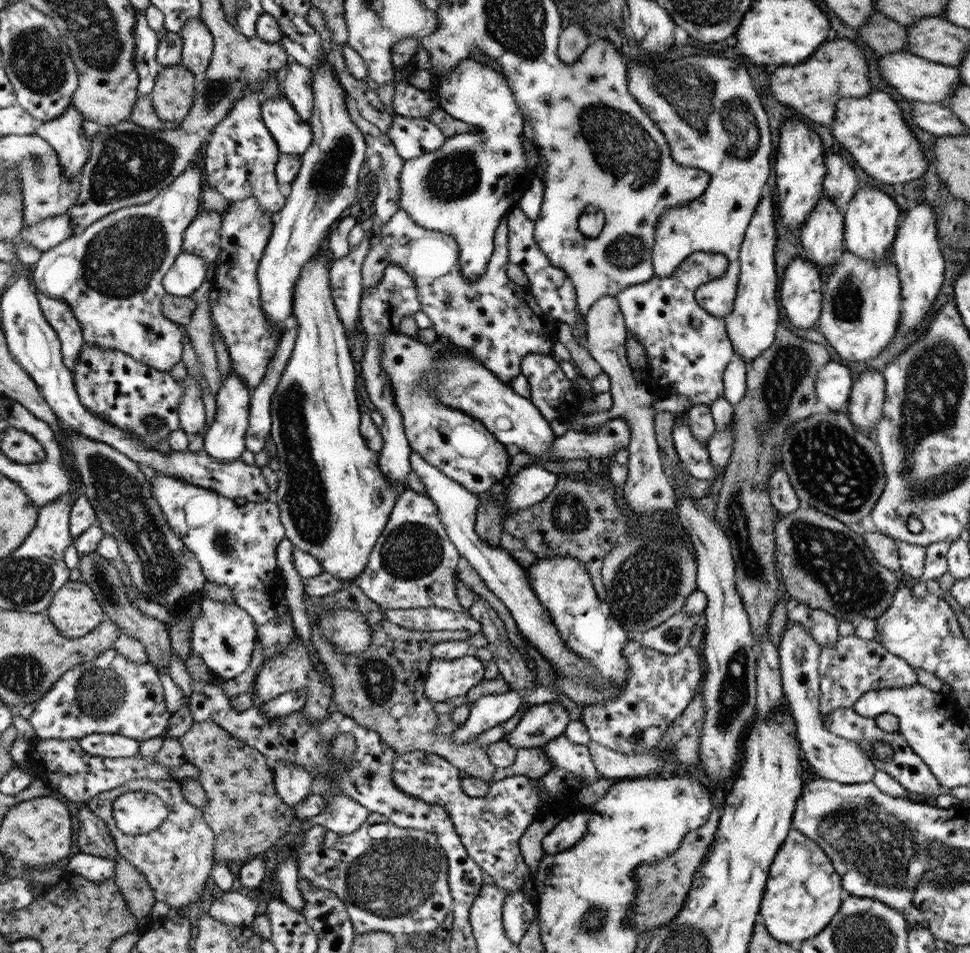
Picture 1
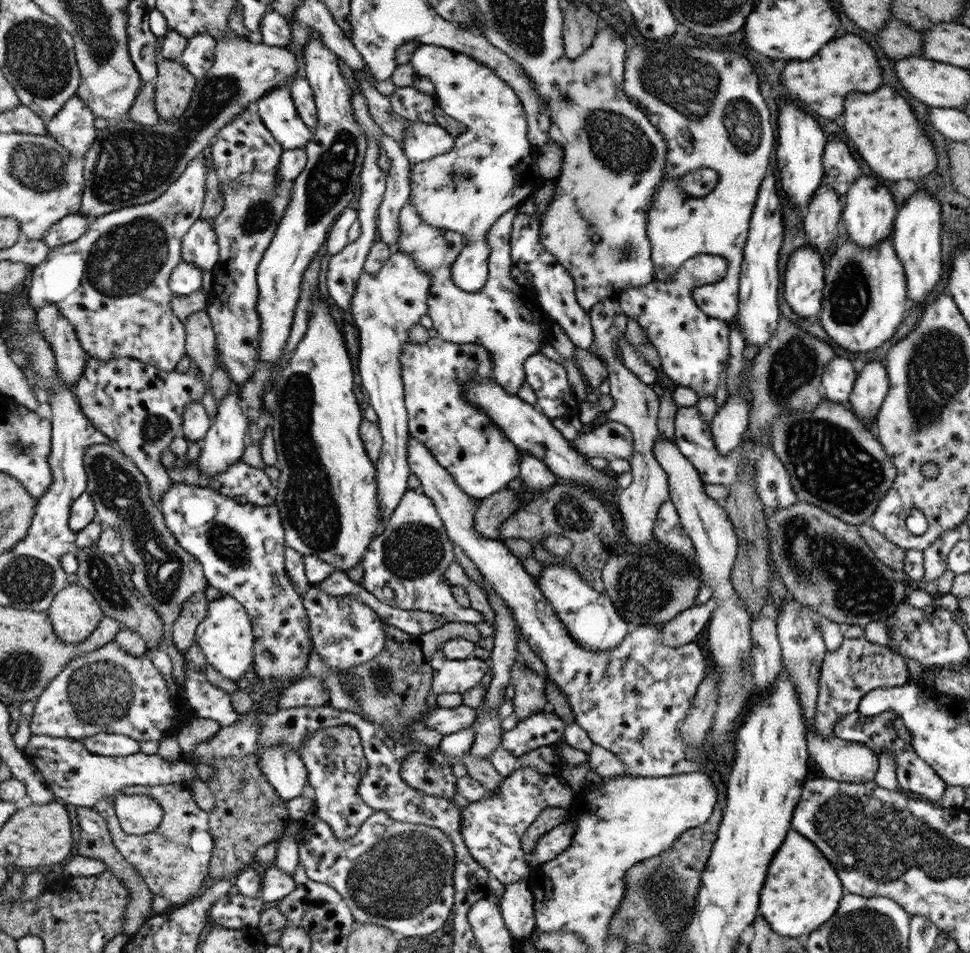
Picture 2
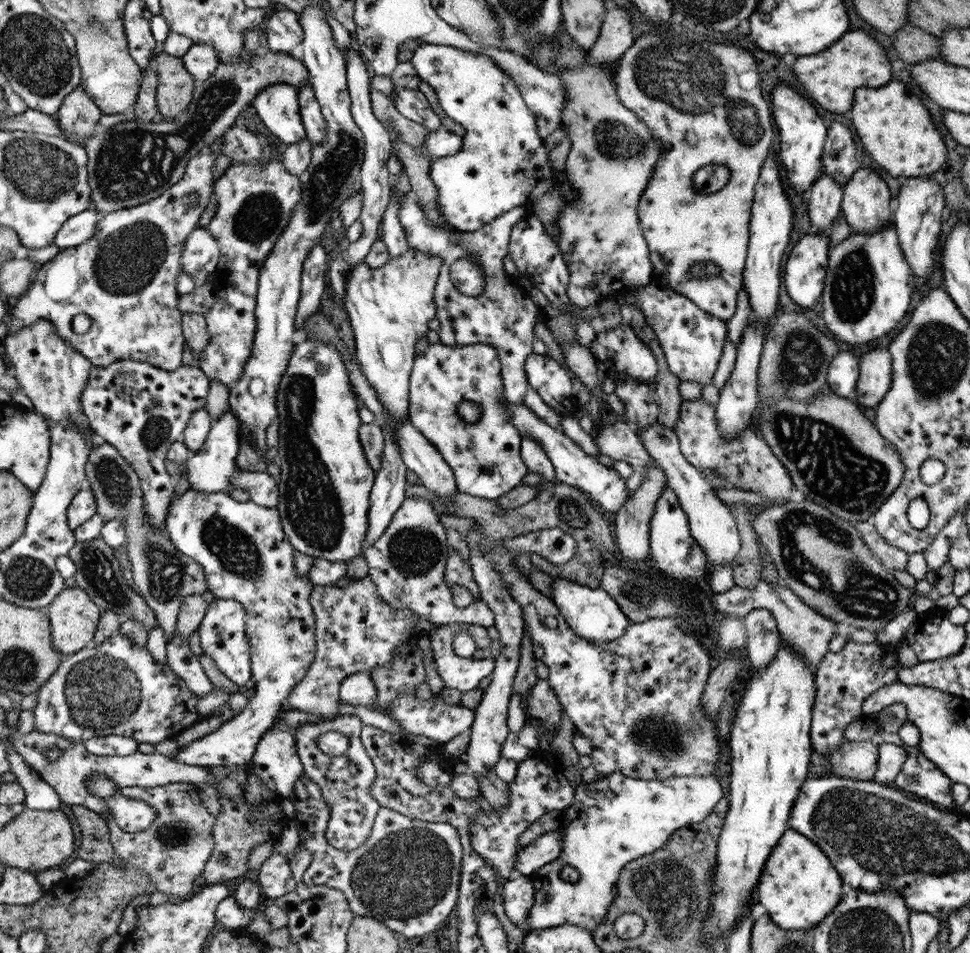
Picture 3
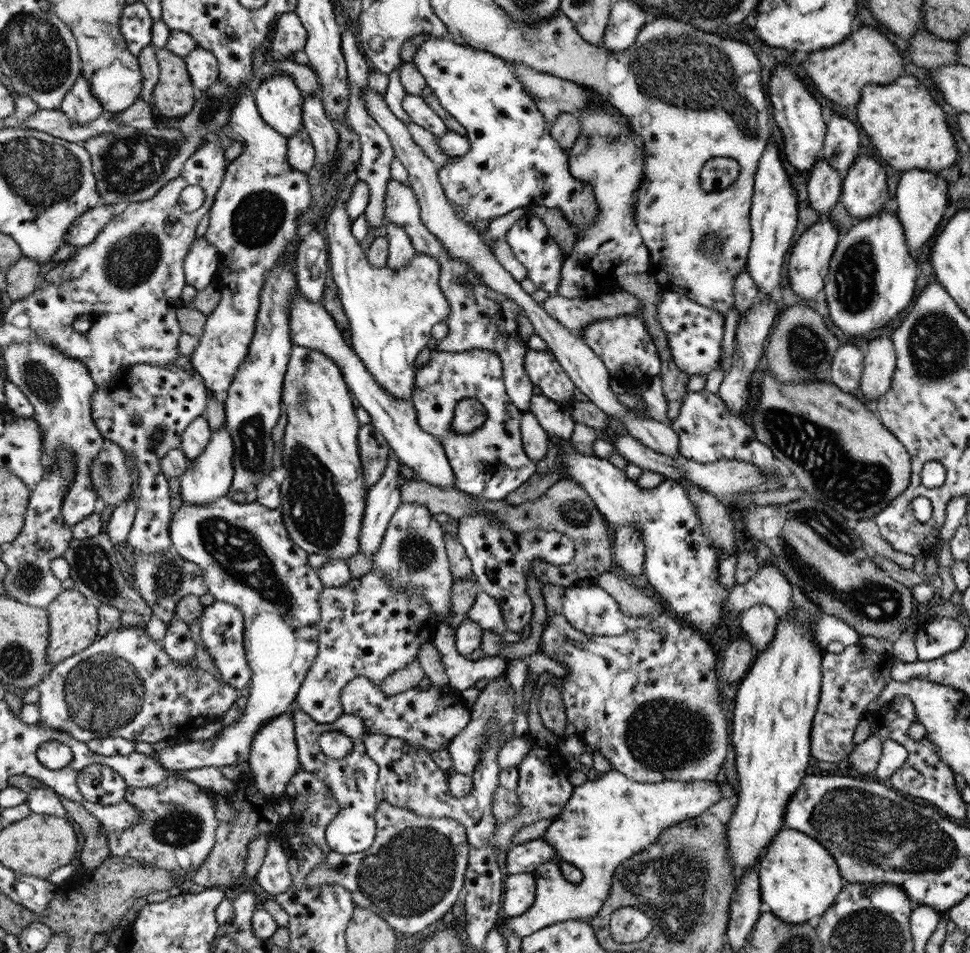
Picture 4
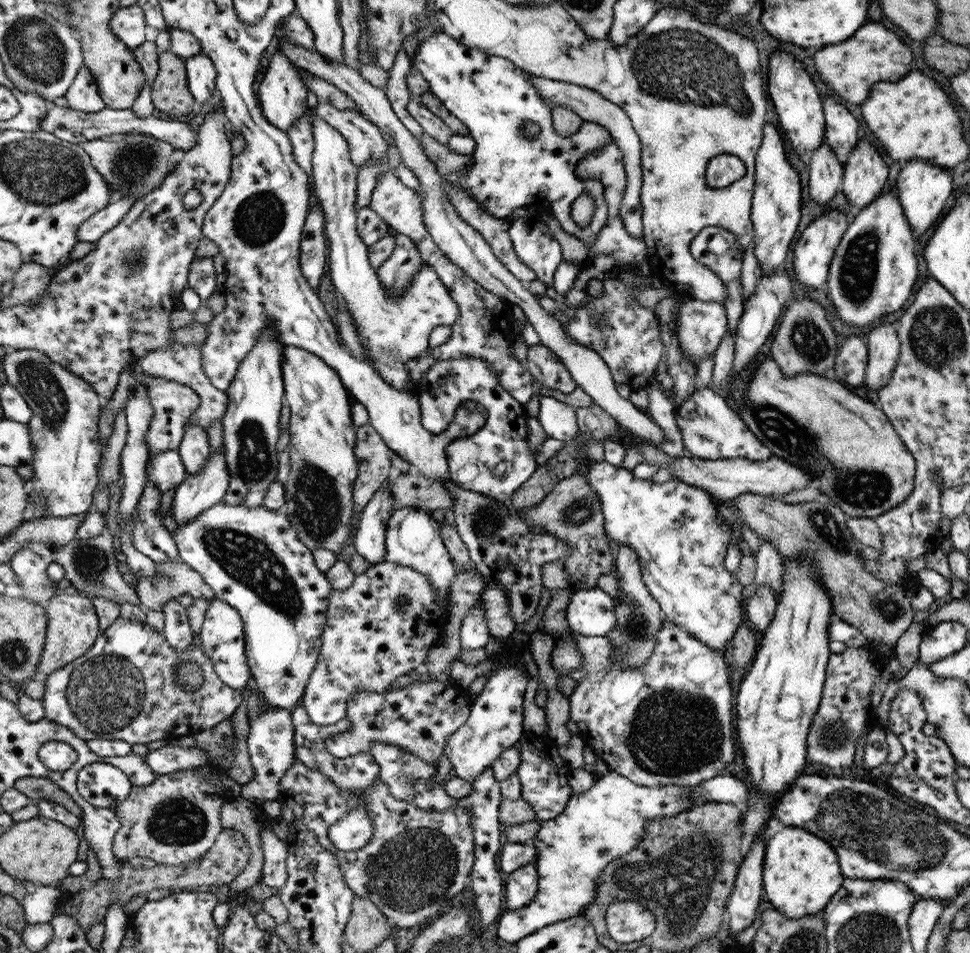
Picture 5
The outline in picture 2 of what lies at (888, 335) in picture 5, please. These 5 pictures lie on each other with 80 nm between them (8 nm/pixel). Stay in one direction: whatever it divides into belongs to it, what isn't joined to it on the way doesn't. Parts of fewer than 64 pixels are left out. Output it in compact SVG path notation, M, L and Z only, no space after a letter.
M884 361L867 362L857 374L849 401L854 414L863 422L875 418L889 389L889 378Z

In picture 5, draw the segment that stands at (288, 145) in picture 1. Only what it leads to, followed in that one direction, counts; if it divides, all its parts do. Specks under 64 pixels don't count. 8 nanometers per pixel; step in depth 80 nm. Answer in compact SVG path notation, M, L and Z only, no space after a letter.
M276 52L272 60L267 64L264 71L264 77L259 86L258 100L262 106L262 114L266 116L267 122L277 126L280 130L286 132L294 122L298 122L310 108L308 103L308 92L300 67L282 52Z

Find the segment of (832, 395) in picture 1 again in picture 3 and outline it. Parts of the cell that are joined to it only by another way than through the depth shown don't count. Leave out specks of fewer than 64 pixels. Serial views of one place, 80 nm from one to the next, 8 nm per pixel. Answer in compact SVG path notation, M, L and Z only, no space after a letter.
M841 350L828 367L828 388L838 396L854 401L860 374L860 359L851 351Z

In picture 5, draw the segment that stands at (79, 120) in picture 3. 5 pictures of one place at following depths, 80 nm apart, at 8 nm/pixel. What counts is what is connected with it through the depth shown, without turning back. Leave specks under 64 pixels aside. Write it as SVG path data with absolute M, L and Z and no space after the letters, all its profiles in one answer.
M84 66L76 76L76 80L64 96L64 104L70 110L85 115L94 114L105 109L105 101L99 93L98 82L91 70Z

